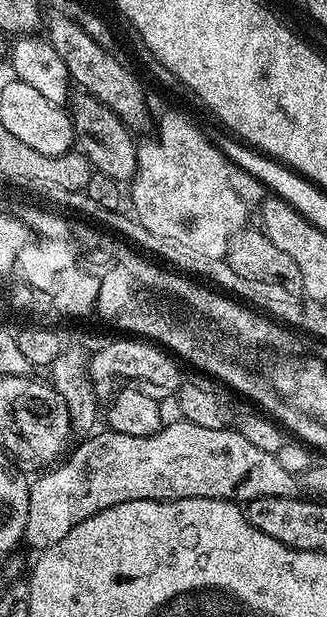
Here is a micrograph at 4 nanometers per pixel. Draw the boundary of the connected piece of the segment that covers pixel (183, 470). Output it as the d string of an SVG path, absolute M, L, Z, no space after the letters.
M175 419L146 437L98 432L79 440L82 442L69 450L70 458L68 453L61 463L31 480L24 541L34 551L60 543L76 523L116 503L197 497L245 503L257 497L297 497L300 493L299 478L297 481L275 454L260 451L234 427L196 427L191 421Z

